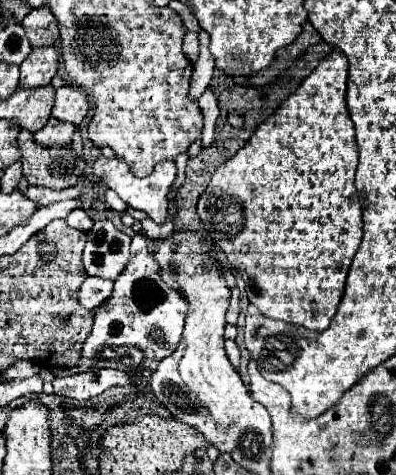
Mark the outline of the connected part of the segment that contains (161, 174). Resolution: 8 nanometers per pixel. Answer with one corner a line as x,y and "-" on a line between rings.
99,157
95,161
93,173
109,189
113,189
127,205
135,207
137,211
145,211
155,223
165,223
167,211
169,211
169,191
171,191
171,185
175,183
175,177
177,177
175,161
167,159
165,163
157,163
157,167
153,167
153,171
147,177
137,177
137,175
133,175
133,171
129,169
129,165
123,159
119,159
119,157
111,157
111,159

